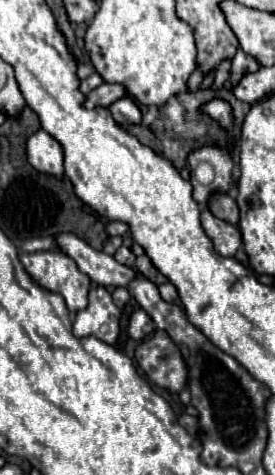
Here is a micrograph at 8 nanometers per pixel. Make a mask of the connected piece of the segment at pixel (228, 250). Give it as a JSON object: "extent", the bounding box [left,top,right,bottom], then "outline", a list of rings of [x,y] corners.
{"extent":[202,209,242,257],"outline":[[[208,209],[202,211],[202,227],[204,227],[204,233],[212,239],[214,249],[220,255],[234,257],[234,253],[240,249],[242,235],[240,235],[238,227],[214,217]]]}

